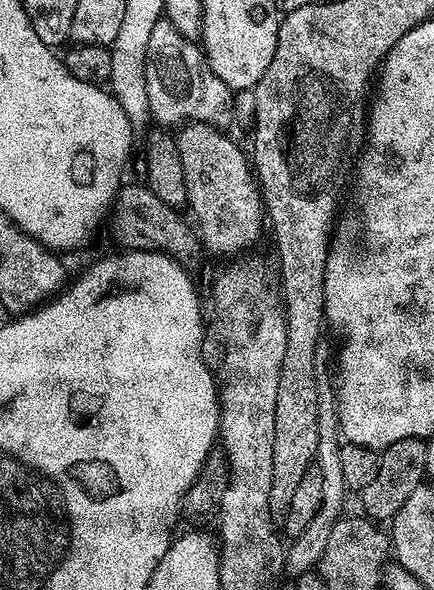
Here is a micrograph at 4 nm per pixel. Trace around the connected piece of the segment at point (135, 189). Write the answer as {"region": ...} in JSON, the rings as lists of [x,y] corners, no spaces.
{"region":[[[124,184],[115,196],[114,206],[109,214],[109,226],[115,241],[124,250],[145,249],[148,253],[163,253],[173,258],[182,269],[191,275],[197,274],[203,265],[205,250],[199,234],[190,224],[182,221],[176,210],[165,207],[154,191],[146,184]]]}

